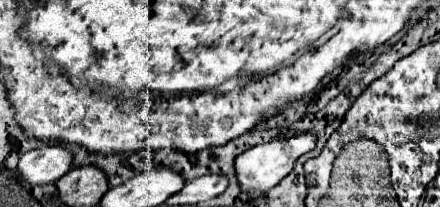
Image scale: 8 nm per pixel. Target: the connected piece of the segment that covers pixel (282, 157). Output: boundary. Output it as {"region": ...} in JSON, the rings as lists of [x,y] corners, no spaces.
{"region":[[[299,133],[291,139],[277,139],[271,143],[263,143],[257,145],[245,153],[241,153],[235,159],[235,169],[237,169],[237,179],[241,189],[249,191],[249,189],[257,189],[257,191],[269,191],[271,187],[275,187],[283,177],[287,177],[291,173],[291,169],[295,167],[295,161],[313,151],[317,145],[317,135],[315,133]]]}

